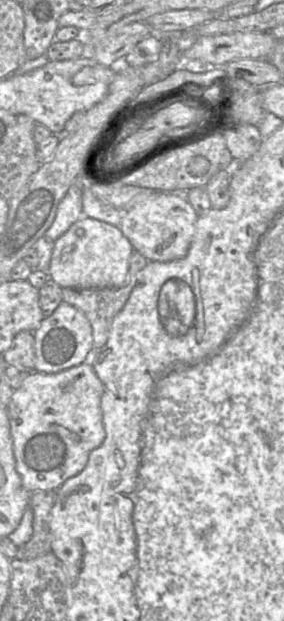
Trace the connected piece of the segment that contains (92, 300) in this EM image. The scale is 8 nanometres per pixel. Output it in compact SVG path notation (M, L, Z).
M133 250L129 258L129 271L126 283L117 288L62 288L62 302L68 303L89 320L94 349L103 347L109 337L116 315L126 304L137 281L137 274L146 266L148 260Z

